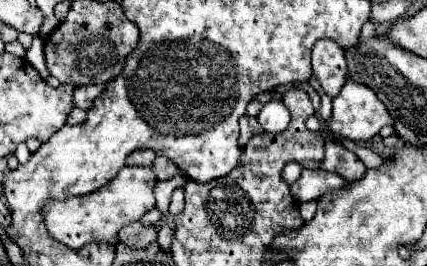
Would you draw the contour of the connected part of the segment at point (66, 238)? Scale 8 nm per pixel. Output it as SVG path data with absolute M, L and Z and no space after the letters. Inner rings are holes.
M123 167L115 179L89 195L47 203L41 209L45 227L53 239L67 245L69 249L81 249L89 243L113 243L123 225L139 221L149 209L155 207L155 181L157 177L149 167Z

